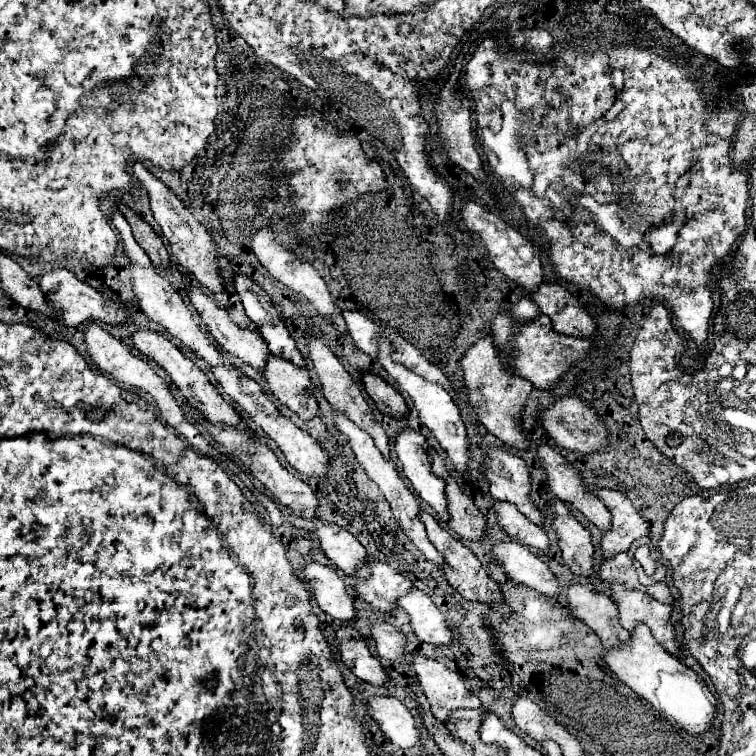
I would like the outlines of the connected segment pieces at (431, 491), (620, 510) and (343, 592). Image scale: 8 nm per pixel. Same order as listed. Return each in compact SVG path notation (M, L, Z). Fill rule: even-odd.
M404 429L396 437L396 453L402 463L404 475L412 481L414 489L418 495L438 513L438 517L448 523L450 513L448 513L448 499L444 493L444 479L432 473L432 457L428 455L430 445L426 439L412 431Z
M600 489L596 495L612 513L612 529L602 537L602 553L606 559L628 551L636 539L650 535L648 521L642 519L626 495L614 489Z
M310 563L304 567L304 579L312 587L312 595L318 607L336 621L356 619L354 599L348 595L344 579L330 567Z

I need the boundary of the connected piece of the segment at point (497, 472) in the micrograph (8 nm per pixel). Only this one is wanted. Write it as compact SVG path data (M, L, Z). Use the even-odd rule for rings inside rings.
M490 449L484 475L490 481L494 499L516 505L516 509L530 521L544 525L546 517L530 497L530 473L524 459L502 449Z

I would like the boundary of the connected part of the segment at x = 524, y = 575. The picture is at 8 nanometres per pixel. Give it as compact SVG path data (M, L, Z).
M514 541L498 543L496 559L504 561L506 575L516 583L530 585L532 589L536 589L546 597L558 597L562 593L556 575L538 555L530 551L530 547L524 547L522 543L514 543Z

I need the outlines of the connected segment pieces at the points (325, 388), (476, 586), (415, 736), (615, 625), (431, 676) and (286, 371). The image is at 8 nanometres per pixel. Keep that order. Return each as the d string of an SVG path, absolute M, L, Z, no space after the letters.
M306 337L308 339L308 347L310 347L310 359L314 363L314 369L320 377L320 383L322 383L322 393L324 397L328 399L328 403L338 411L342 413L344 417L348 417L354 425L358 425L360 429L364 429L372 439L374 439L374 445L380 449L380 453L384 455L384 459L390 459L390 447L388 447L388 435L386 431L382 429L382 425L374 419L374 415L370 413L370 407L368 407L368 401L364 399L362 391L356 387L356 381L348 375L348 371L342 367L342 363L334 357L334 353L322 343L322 339L318 337Z
M428 513L422 515L422 521L426 525L428 537L432 541L432 545L446 557L446 565L444 565L444 573L448 577L448 583L468 601L478 601L478 603L502 603L504 595L500 591L500 585L496 581L492 581L486 573L486 569L482 567L482 563L476 559L476 555L458 539L454 539L446 529L442 529L438 525L438 521L434 517L430 517Z
M372 697L368 713L380 725L380 731L398 747L410 749L420 745L422 733L416 727L412 713L394 697Z
M576 583L566 589L566 597L570 603L570 613L596 631L606 651L614 649L616 645L630 643L630 633L620 625L618 609L612 599Z
M414 653L412 665L424 689L424 695L430 701L432 713L442 723L448 723L450 713L454 709L480 707L480 699L466 689L462 677L450 671L448 667L444 667L440 661L426 659L420 653Z
M270 355L264 369L264 379L270 385L274 397L290 407L300 419L308 421L316 415L318 401L314 397L314 385L306 369Z

